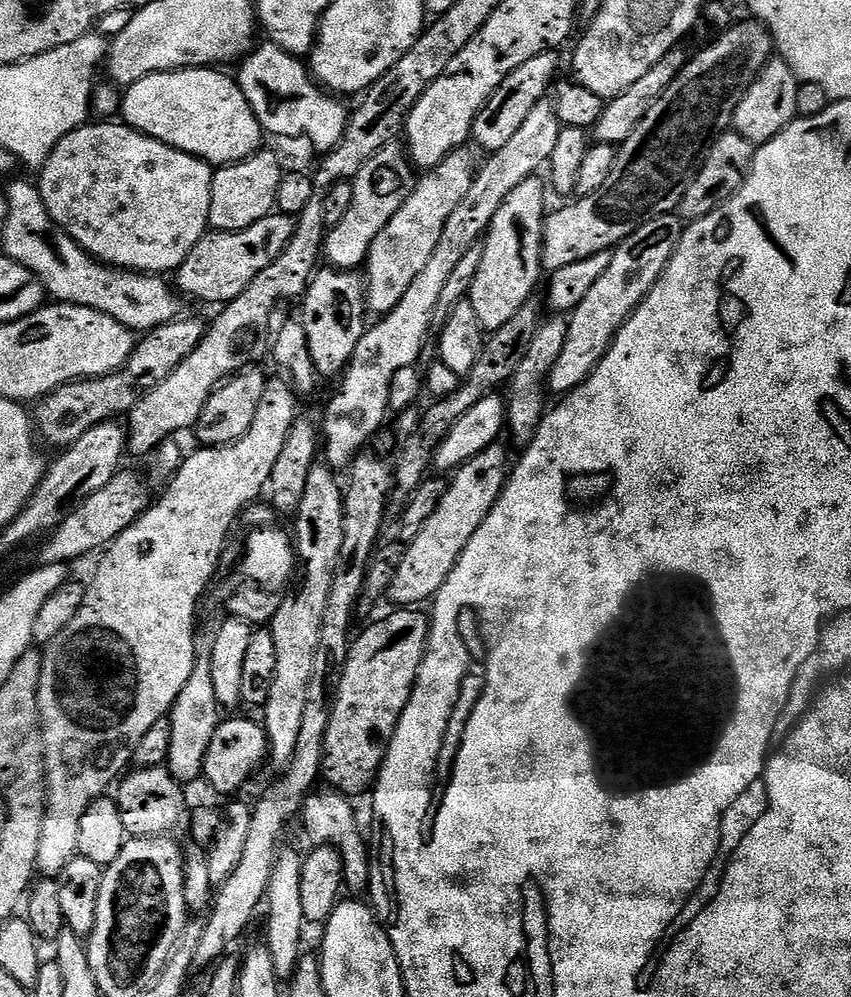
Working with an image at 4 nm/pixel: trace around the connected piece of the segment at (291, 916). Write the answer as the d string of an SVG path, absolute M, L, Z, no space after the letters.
M285 847L276 857L274 874L270 874L270 886L266 897L266 912L268 908L268 941L266 947L274 962L277 981L291 981L292 975L300 964L302 949L300 943L304 940L306 921L302 914L302 866L304 861L301 853Z

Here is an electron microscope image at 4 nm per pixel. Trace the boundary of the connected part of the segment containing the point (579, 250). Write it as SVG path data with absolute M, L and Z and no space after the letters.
M755 18L747 19L723 29L713 44L706 45L697 56L695 53L689 59L678 78L674 78L672 85L664 91L662 98L650 106L650 114L642 118L638 130L634 130L634 134L630 134L630 138L619 145L610 178L606 178L600 189L589 196L573 199L569 208L547 213L542 246L542 268L545 273L554 273L599 252L615 249L617 244L622 243L627 236L633 236L646 222L679 209L682 194L686 194L686 186L696 177L696 171L704 163L706 145L732 128L738 102L742 102L748 88L756 81L756 75L773 59L774 41L768 25Z

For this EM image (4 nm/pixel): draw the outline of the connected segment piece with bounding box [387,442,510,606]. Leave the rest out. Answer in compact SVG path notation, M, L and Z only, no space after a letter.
M497 442L486 446L486 450L471 456L463 466L451 473L446 494L442 494L442 502L438 502L438 510L426 518L413 540L407 541L404 557L387 594L387 599L393 600L393 605L420 606L423 600L431 601L440 593L462 550L466 550L478 526L486 522L492 508L500 501L500 494L510 475L509 445L505 444Z

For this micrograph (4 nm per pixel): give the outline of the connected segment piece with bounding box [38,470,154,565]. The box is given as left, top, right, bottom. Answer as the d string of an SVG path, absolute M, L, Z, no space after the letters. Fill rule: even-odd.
M121 470L116 473L102 490L90 494L71 512L66 519L51 533L52 540L45 539L40 548L40 564L63 564L76 560L79 556L88 556L95 548L107 549L112 541L117 540L143 512L148 511L154 496L148 493L144 480L136 472Z

